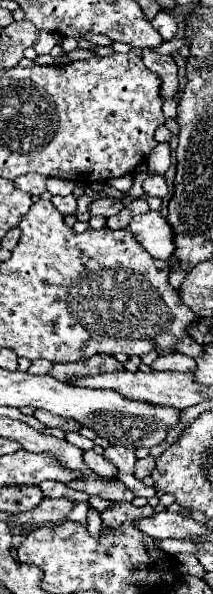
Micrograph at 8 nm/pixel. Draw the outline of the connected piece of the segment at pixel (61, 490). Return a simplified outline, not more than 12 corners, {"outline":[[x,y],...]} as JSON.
{"outline":[[40,483],[48,499],[86,501],[88,495],[72,491],[66,483]]}

